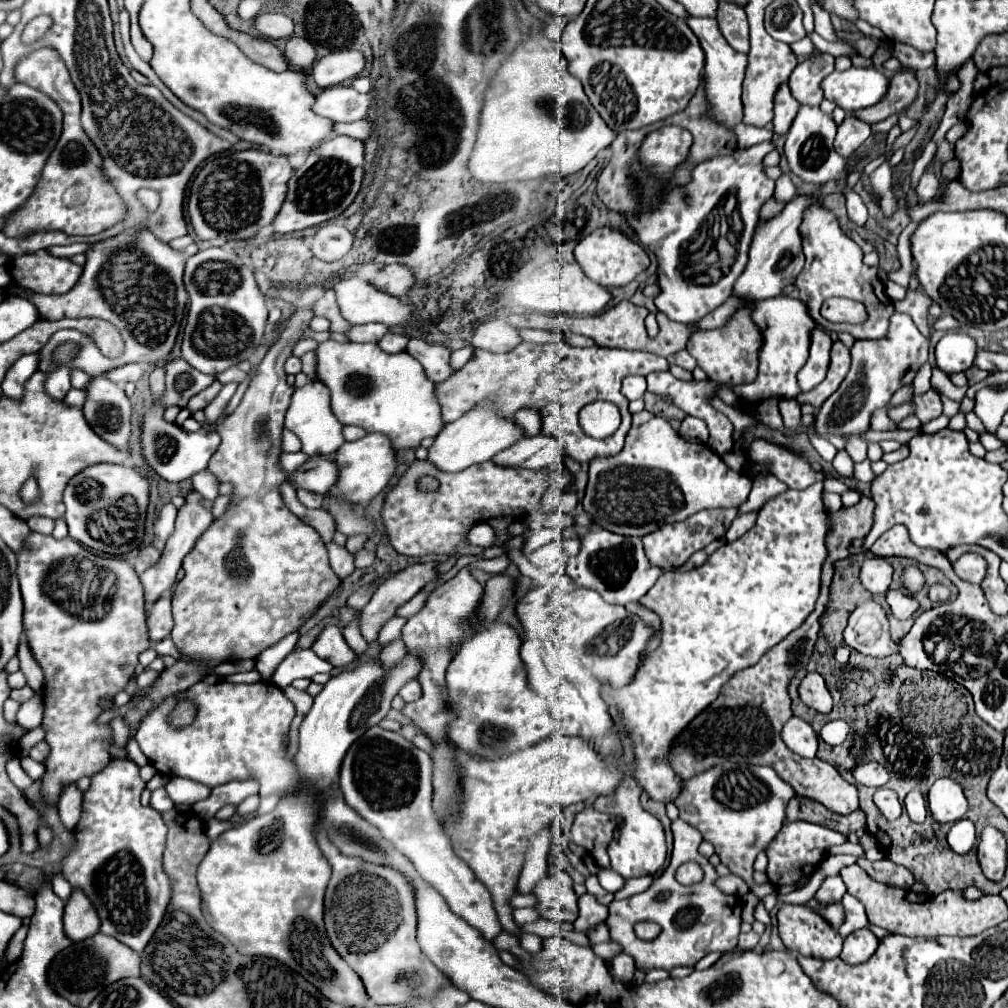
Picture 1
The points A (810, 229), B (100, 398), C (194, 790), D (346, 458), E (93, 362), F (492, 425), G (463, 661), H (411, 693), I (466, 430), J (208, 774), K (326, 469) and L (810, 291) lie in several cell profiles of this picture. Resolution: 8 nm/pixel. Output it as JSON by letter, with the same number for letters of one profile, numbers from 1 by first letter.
{"A":1,"B":2,"C":3,"D":4,"E":5,"F":6,"G":7,"H":8,"I":6,"J":9,"K":10,"L":1}

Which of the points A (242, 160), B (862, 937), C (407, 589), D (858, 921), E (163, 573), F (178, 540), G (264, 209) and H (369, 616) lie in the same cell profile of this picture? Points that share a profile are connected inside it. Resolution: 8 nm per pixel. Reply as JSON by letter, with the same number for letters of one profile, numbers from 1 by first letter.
{"A":1,"B":2,"C":3,"D":4,"E":5,"F":5,"G":1,"H":3}

